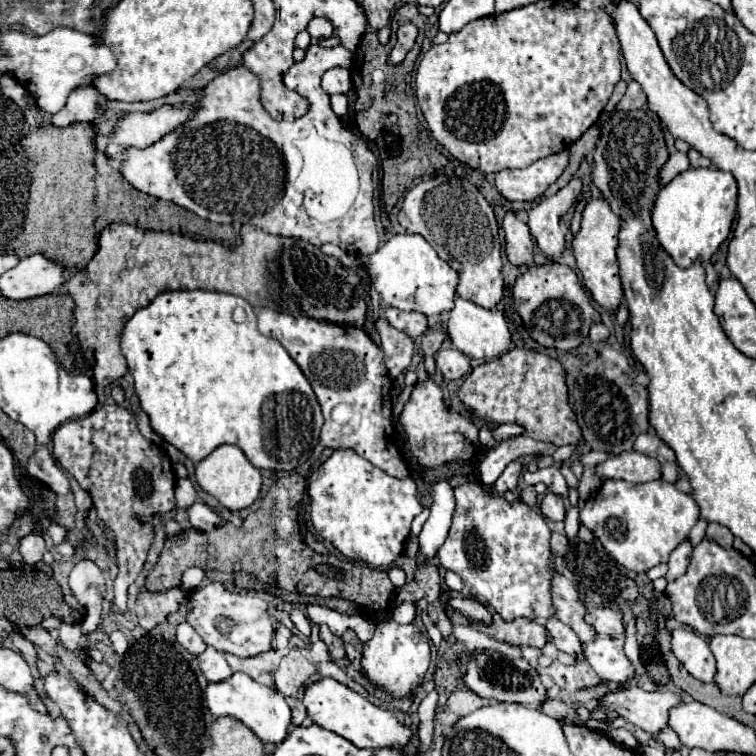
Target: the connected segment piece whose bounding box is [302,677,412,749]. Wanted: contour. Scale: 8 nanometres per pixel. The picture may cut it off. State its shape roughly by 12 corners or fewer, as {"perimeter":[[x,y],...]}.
{"perimeter":[[324,677],[304,687],[308,717],[356,747],[398,747],[412,731]]}

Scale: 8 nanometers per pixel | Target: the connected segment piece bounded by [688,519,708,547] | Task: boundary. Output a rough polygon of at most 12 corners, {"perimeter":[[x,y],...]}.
{"perimeter":[[700,519],[688,539],[694,547],[704,539],[708,523]]}

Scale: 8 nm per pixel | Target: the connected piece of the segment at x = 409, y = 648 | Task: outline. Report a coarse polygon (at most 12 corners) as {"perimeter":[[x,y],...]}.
{"perimeter":[[380,623],[362,667],[398,699],[420,685],[430,645],[414,623]]}

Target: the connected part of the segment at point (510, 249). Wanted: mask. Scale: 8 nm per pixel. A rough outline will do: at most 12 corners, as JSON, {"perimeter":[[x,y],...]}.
{"perimeter":[[514,211],[504,215],[508,261],[532,265],[528,225]]}

